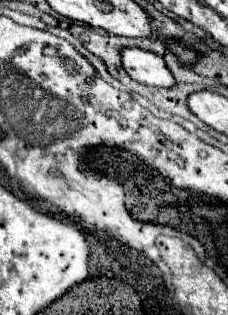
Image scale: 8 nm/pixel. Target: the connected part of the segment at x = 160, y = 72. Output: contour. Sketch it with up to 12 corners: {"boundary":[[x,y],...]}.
{"boundary":[[140,48],[122,52],[122,66],[140,84],[174,88],[164,58]]}

